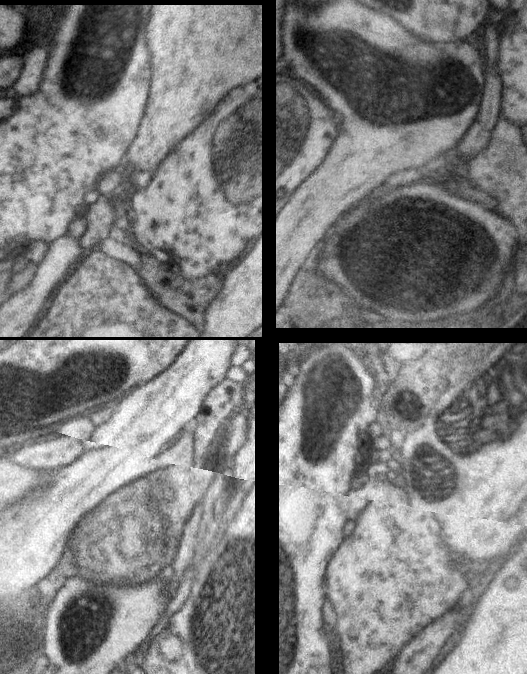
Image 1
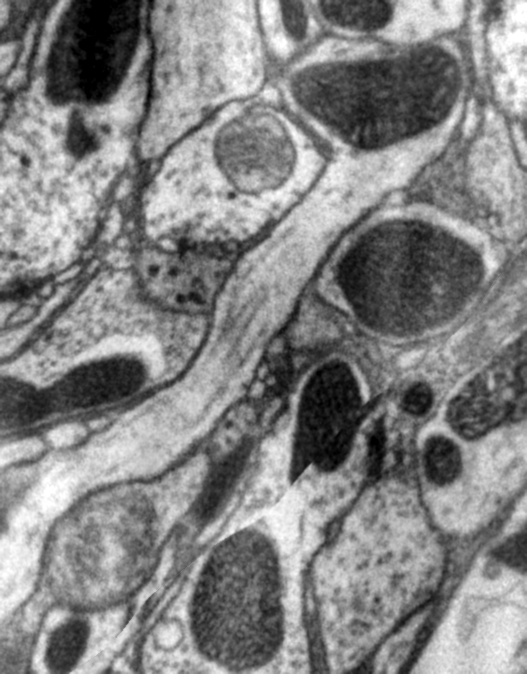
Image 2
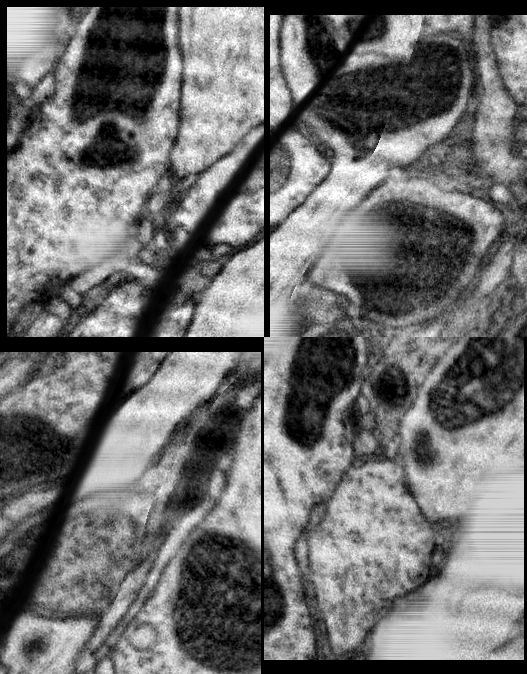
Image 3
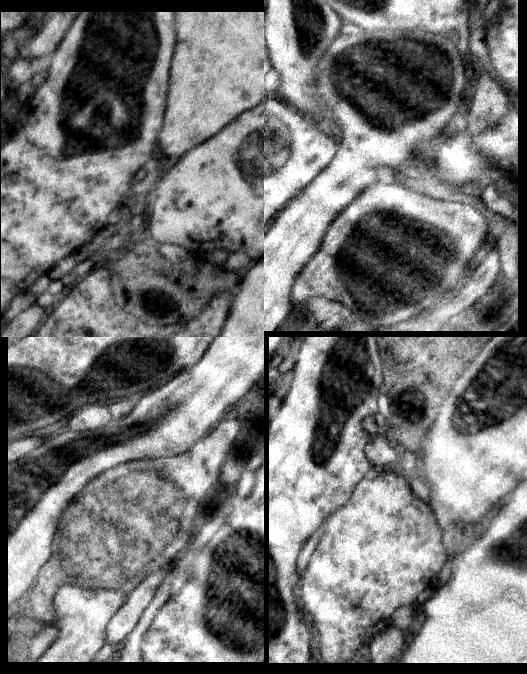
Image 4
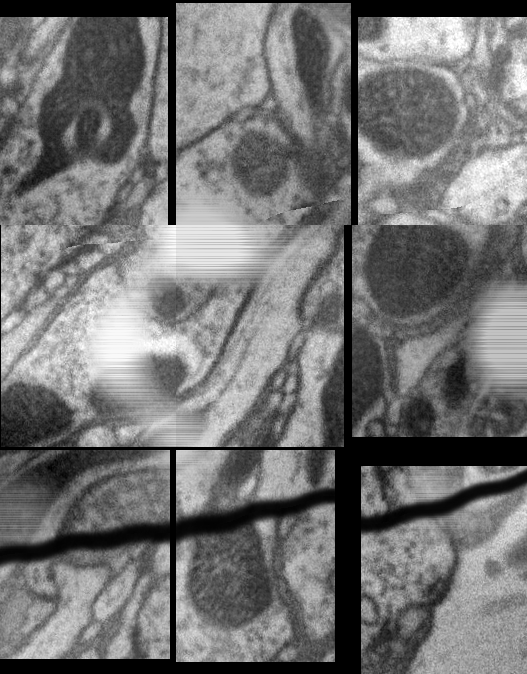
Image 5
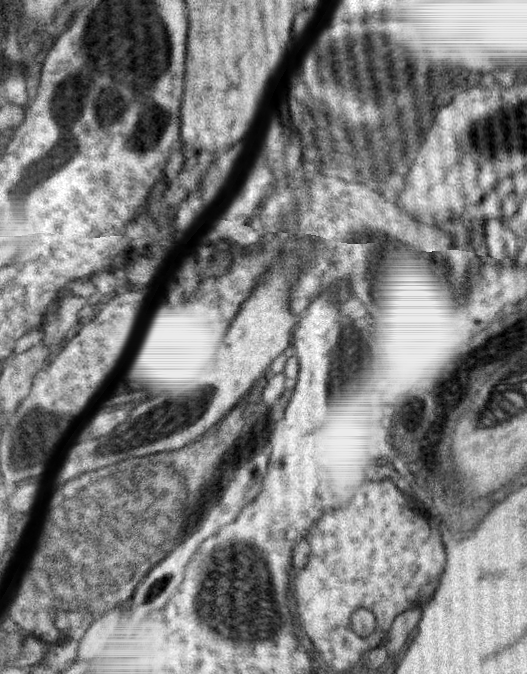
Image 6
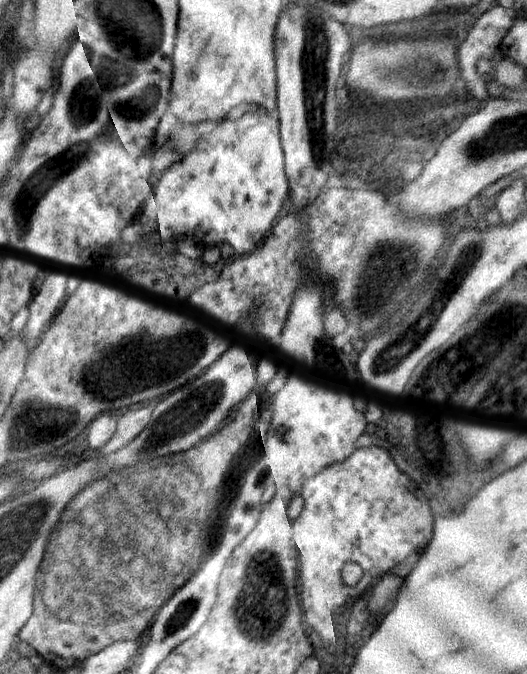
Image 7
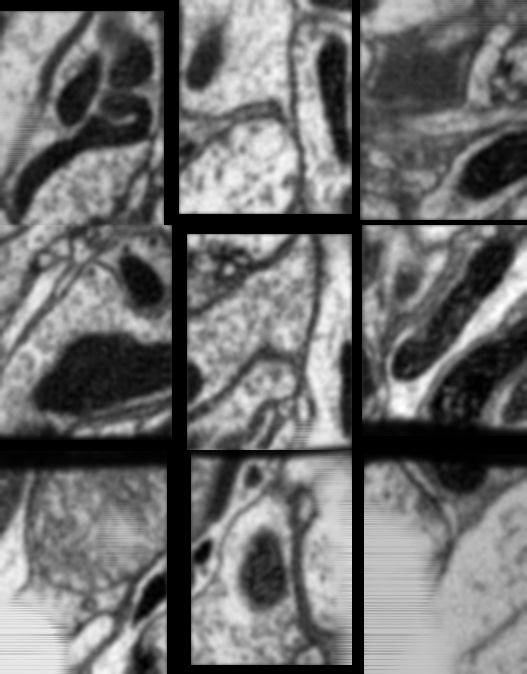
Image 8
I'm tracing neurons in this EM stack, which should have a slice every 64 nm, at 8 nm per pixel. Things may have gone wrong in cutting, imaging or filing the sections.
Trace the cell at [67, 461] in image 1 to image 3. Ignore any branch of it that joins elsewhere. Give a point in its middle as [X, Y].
[19, 507]

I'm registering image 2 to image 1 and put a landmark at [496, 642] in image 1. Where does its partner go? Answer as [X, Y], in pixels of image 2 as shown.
[475, 631]

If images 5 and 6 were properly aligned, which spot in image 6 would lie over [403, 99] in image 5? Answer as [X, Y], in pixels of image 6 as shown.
[359, 57]

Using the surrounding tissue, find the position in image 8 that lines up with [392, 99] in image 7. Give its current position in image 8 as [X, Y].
[409, 110]

